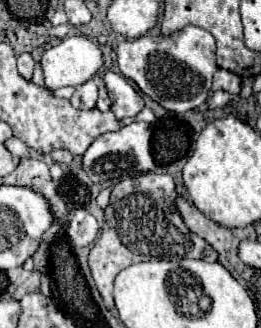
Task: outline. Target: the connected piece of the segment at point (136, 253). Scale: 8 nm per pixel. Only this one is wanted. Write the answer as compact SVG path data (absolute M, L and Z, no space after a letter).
M147 172L133 178L123 178L113 186L109 206L105 208L105 222L101 228L101 238L95 242L95 246L89 252L91 274L109 310L115 312L113 294L111 294L115 276L123 268L135 262L181 260L181 258L201 258L207 262L217 260L215 248L185 226L175 206L175 200L177 200L175 182L169 174Z

